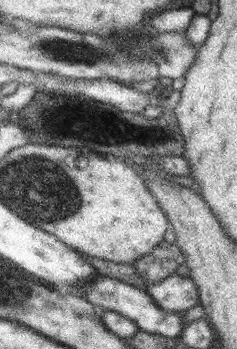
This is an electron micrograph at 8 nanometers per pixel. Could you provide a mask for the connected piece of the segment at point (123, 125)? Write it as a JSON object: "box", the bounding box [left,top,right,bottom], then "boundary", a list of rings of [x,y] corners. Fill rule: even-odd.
{"box":[20,91,183,162],"boundary":[[[38,91],[20,112],[20,124],[36,134],[38,142],[54,146],[86,146],[92,152],[112,154],[132,162],[152,155],[181,156],[183,140],[175,114],[164,109],[157,118],[118,110],[110,104],[78,95]]]}

